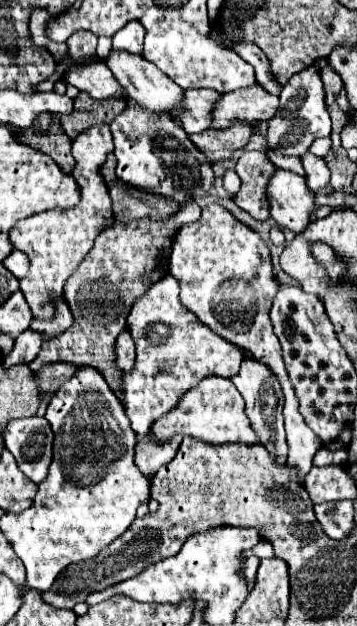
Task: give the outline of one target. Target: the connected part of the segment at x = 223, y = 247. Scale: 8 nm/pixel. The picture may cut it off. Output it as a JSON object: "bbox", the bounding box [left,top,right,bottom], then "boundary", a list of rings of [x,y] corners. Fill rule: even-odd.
{"bbox":[171,204,319,484],"boundary":[[[209,204],[203,208],[201,218],[193,224],[185,224],[175,234],[175,244],[171,252],[171,274],[181,286],[181,304],[191,310],[205,326],[209,326],[221,338],[241,346],[251,352],[255,360],[265,364],[273,376],[277,376],[283,390],[283,416],[289,442],[287,466],[297,470],[299,484],[305,484],[305,476],[311,470],[315,452],[319,450],[319,440],[299,414],[299,400],[295,396],[293,384],[283,364],[279,338],[273,334],[273,324],[269,318],[271,302],[279,290],[273,274],[271,252],[263,238],[233,218],[229,210],[219,204]]]}

